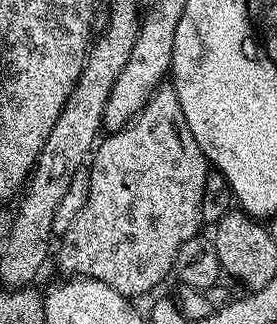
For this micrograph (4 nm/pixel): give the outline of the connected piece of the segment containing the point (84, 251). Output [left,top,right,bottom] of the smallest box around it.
[55,83,211,299]

